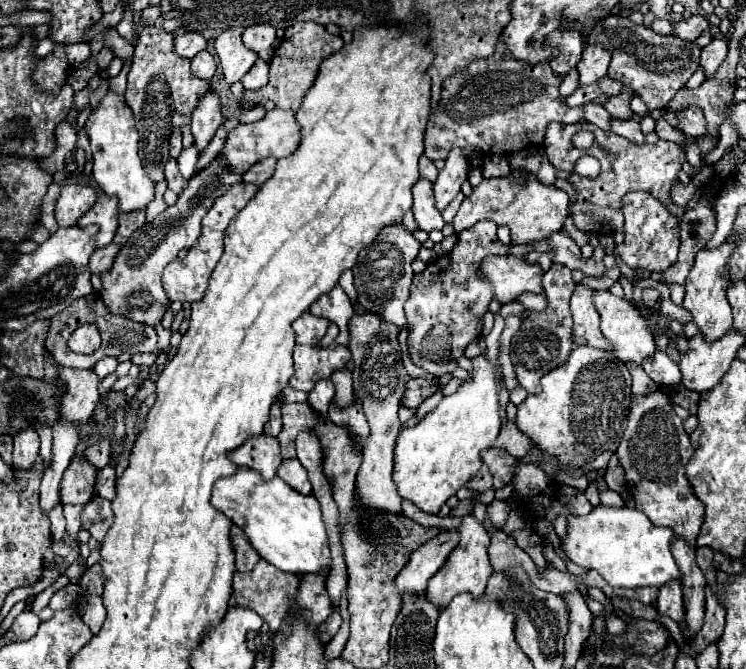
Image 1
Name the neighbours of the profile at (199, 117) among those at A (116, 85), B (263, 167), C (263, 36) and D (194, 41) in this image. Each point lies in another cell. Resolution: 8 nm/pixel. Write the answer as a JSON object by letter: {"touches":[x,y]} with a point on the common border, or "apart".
{"A":"apart","B":"apart","C":"apart","D":"apart"}

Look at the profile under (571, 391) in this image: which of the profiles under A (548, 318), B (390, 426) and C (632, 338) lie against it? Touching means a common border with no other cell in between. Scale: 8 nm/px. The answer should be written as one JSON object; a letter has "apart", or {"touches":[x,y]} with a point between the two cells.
{"A":{"touches":[550,371]},"B":"apart","C":{"touches":[616,357]}}

